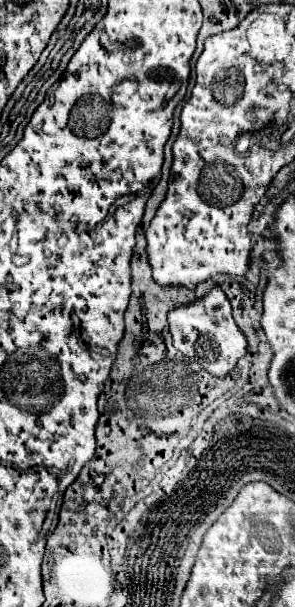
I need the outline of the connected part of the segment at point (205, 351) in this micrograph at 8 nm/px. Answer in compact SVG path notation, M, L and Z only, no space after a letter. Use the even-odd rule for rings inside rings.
M220 285L206 291L204 297L174 307L168 313L168 331L174 339L174 347L182 351L188 359L200 363L208 373L224 377L240 357L246 353L246 337L232 319L230 301Z

